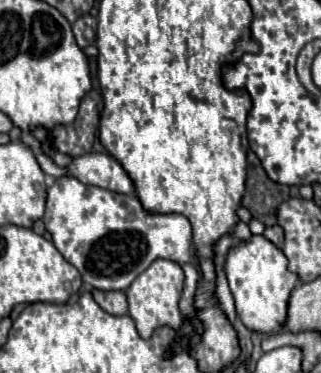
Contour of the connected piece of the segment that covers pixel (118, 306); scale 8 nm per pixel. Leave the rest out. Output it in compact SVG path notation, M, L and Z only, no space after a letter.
M93 289L91 295L101 305L101 309L105 309L107 313L113 313L113 315L125 315L127 313L127 297L123 291Z

